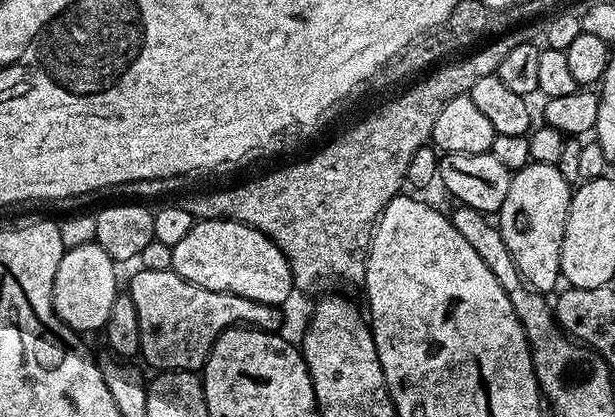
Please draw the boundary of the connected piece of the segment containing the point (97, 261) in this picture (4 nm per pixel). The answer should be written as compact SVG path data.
M95 241L66 250L59 261L59 269L55 269L53 308L70 329L86 333L100 332L104 328L111 305L115 305L115 297L119 294L116 269L114 259Z

